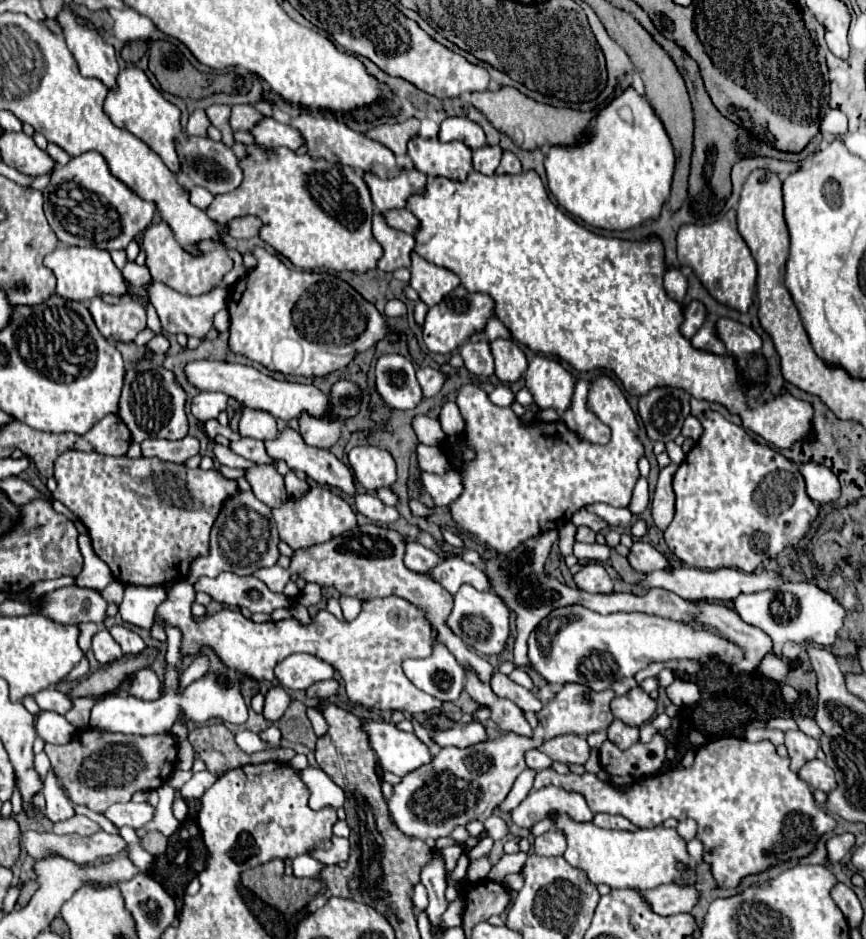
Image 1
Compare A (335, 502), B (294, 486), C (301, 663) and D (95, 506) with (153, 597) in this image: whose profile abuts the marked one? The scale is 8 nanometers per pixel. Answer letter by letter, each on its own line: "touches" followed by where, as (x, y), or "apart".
A: apart
B: apart
C: apart
D: touches (144, 585)

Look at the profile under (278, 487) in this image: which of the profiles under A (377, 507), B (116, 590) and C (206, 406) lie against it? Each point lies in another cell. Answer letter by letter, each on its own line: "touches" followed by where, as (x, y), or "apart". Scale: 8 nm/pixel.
A: apart
B: apart
C: apart

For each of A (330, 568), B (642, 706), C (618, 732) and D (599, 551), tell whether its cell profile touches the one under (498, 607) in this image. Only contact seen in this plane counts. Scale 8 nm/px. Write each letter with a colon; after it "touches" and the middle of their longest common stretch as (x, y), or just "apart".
A: touches (458, 635)
B: apart
C: apart
D: apart

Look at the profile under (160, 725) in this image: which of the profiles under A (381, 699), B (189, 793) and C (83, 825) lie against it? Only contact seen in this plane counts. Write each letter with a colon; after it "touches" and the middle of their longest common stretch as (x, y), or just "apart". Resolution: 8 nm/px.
A: touches (179, 632)
B: apart
C: apart

